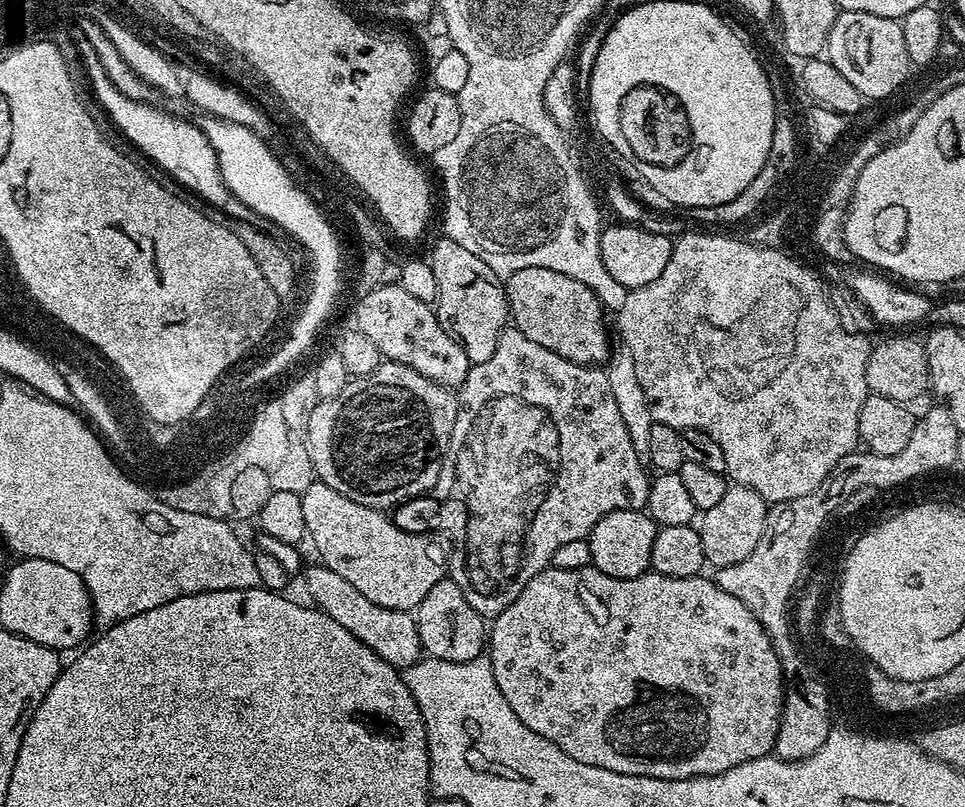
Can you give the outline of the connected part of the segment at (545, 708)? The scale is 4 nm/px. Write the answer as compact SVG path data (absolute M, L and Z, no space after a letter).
M591 566L578 570L545 568L526 582L522 594L518 594L506 610L494 617L486 636L488 663L494 674L494 682L498 682L498 690L502 690L502 698L510 702L510 710L514 710L514 714L518 714L530 730L554 742L558 750L570 754L570 758L578 758L578 762L586 762L602 770L614 770L614 774L689 780L695 776L717 776L726 770L734 770L734 766L742 762L769 755L776 747L780 719L784 713L784 667L756 615L745 604L738 602L734 594L726 594L726 590L716 585L715 579L708 577L707 580L706 577L701 574L690 578L666 578L649 570L638 578L610 578L610 574L602 574Z

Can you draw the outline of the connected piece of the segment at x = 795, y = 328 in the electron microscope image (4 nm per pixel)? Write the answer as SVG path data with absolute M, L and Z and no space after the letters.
M708 230L696 231L700 232L685 231L673 243L666 270L662 270L662 274L658 274L654 282L629 290L626 302L622 302L615 313L620 336L624 339L621 341L630 350L630 358L634 358L638 382L642 382L642 390L646 393L646 406L650 406L650 414L655 423L681 430L693 428L710 434L710 438L714 438L714 442L722 446L722 454L726 454L726 476L732 484L741 484L754 490L754 494L768 501L769 505L802 498L802 494L810 494L837 471L842 458L857 451L860 444L858 414L862 410L862 402L870 394L866 368L871 358L873 341L844 329L839 314L832 309L832 304L824 293L825 281L819 275L816 277L806 265L799 264L794 257L787 256L784 250L764 248L744 238L735 240L732 236L711 236L708 233L711 231Z

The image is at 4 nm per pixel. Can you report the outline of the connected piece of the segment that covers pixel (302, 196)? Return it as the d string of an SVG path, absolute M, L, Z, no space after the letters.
M215 118L205 121L202 124L204 133L214 146L220 173L230 191L242 202L246 202L246 206L286 229L303 246L310 257L310 264L320 264L320 268L324 268L324 264L342 264L336 232L320 213L321 205L283 167L280 157L251 128L243 124L229 124L226 120Z

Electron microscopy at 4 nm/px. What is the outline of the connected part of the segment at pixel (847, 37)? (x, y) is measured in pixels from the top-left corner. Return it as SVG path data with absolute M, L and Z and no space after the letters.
M841 11L830 30L826 58L869 101L894 95L910 71L900 20L878 14Z

